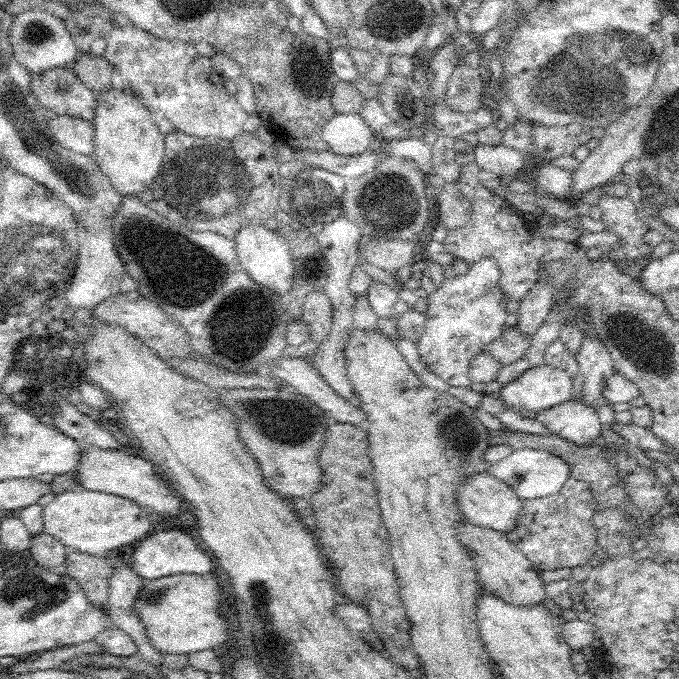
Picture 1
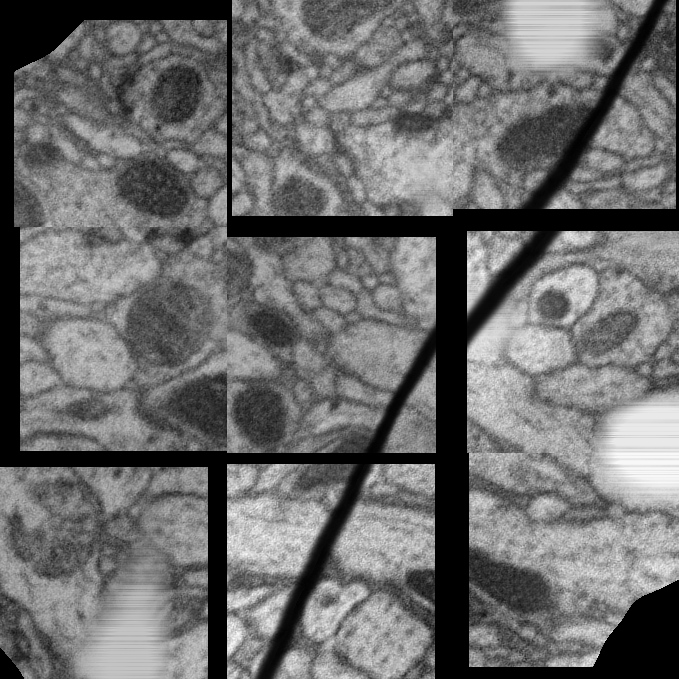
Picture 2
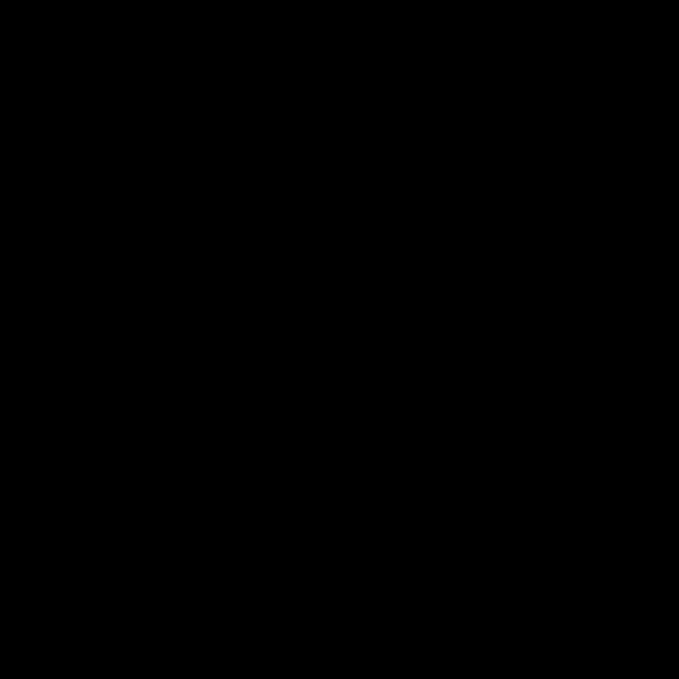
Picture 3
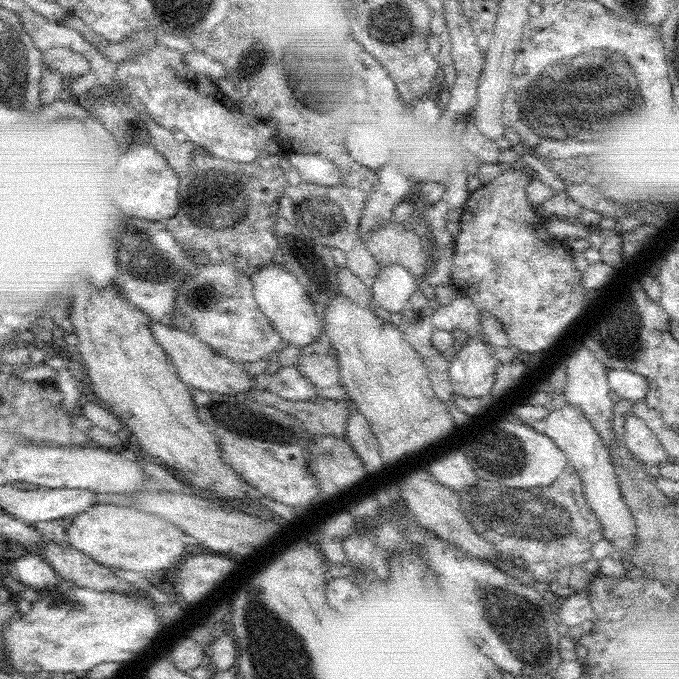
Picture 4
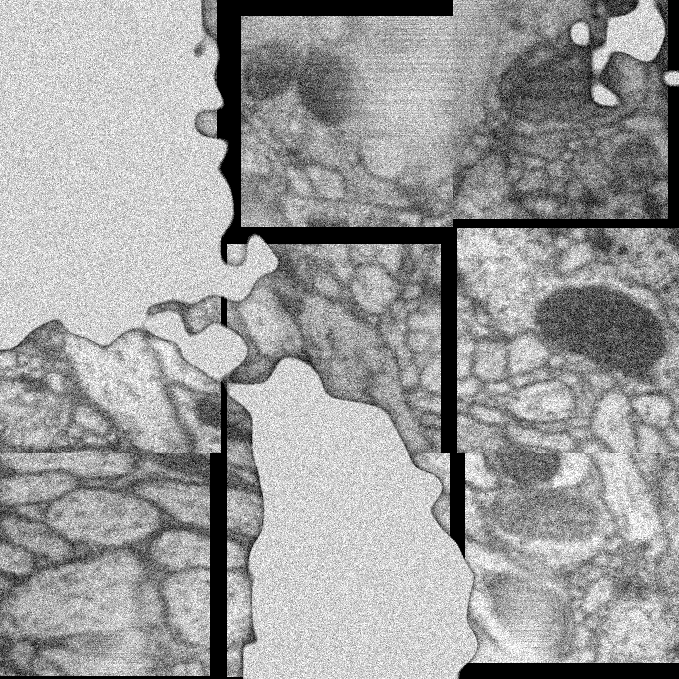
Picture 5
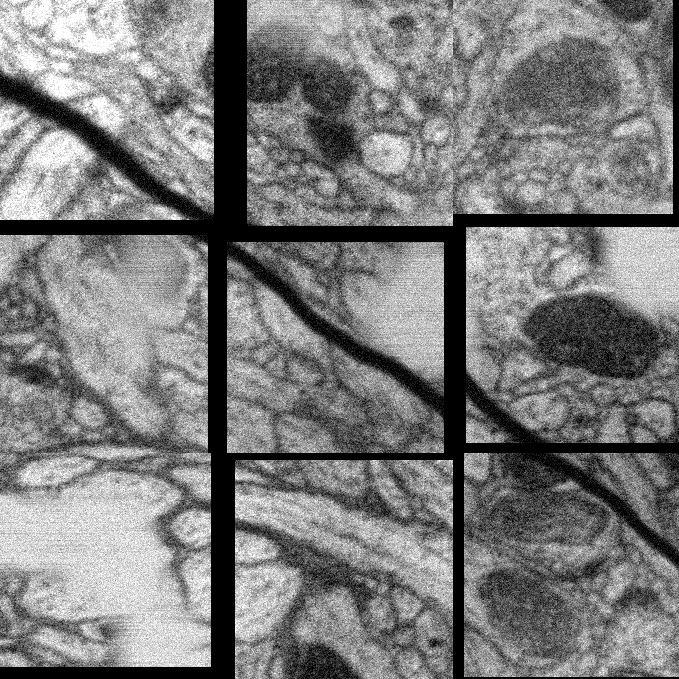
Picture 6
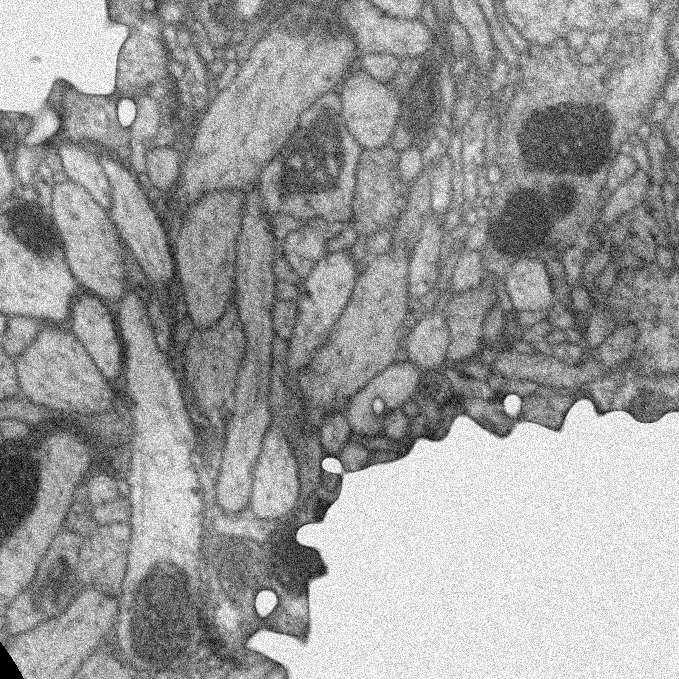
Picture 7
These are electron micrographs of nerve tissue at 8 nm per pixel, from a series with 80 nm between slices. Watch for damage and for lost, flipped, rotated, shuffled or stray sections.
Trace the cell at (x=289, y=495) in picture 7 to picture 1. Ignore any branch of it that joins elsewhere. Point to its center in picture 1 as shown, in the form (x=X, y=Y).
(x=484, y=501)

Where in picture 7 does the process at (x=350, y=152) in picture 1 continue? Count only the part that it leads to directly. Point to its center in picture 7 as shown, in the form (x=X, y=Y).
(x=527, y=286)

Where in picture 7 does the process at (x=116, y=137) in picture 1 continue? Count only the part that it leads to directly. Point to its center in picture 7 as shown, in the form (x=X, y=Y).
(x=369, y=110)

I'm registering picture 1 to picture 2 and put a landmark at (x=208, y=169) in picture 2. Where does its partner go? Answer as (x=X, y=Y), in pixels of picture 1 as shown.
(x=362, y=94)

